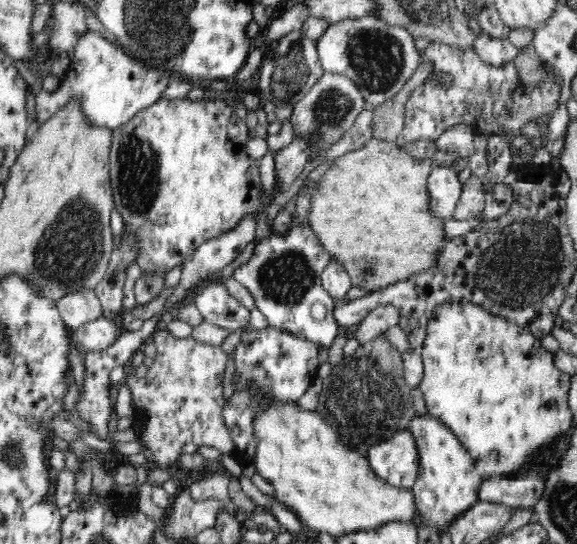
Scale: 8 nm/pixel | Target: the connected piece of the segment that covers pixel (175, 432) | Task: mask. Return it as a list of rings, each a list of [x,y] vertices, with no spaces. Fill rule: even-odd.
[[[163,327],[155,331],[152,339],[155,356],[153,363],[147,368],[146,375],[138,378],[129,368],[121,375],[124,379],[122,384],[129,390],[135,410],[131,429],[145,441],[147,448],[153,453],[153,465],[164,469],[179,465],[183,447],[188,442],[193,442],[198,447],[213,447],[219,449],[223,455],[233,457],[236,454],[235,442],[228,433],[223,417],[223,378],[225,378],[227,353],[219,346],[195,341],[191,336],[176,338]]]

